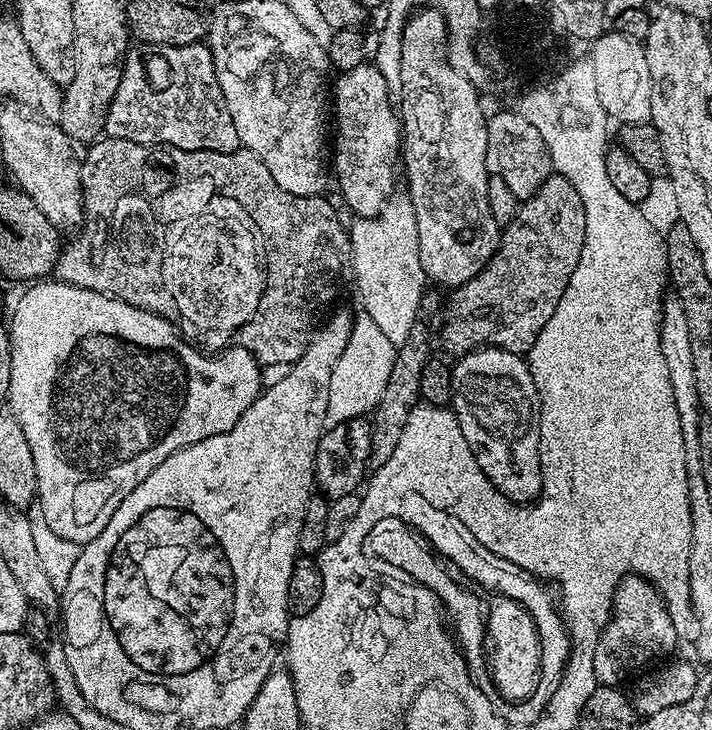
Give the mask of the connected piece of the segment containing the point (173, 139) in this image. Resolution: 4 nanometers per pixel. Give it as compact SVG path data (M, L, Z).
M200 42L181 48L161 44L133 47L123 59L121 82L105 114L103 131L135 144L176 148L180 152L234 152L241 147L216 81L211 51Z

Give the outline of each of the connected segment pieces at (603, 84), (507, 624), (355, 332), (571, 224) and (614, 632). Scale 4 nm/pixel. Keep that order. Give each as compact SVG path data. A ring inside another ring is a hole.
M619 30L611 32L599 36L591 45L590 59L598 102L607 116L613 121L620 120L621 125L645 123L650 117L652 83L650 66L646 66L644 45Z
M486 592L486 624L490 624L490 658L500 690L508 698L524 696L530 688L540 686L540 656L538 656L538 630L534 620L518 610L512 600L500 600L496 594Z
M360 314L353 319L350 340L346 342L346 350L338 358L328 383L328 401L326 402L325 421L329 425L341 424L371 413L379 400L379 395L386 387L394 366L397 347L393 345L381 330L378 330L371 318Z
M549 174L543 186L517 207L516 215L502 228L496 253L487 266L461 288L451 289L452 297L447 297L442 308L441 346L456 358L478 348L529 352L546 322L550 322L550 314L554 314L578 266L584 230L581 199L564 176Z
M633 574L624 577L616 587L612 599L612 614L600 632L600 641L592 659L597 681L604 686L623 685L623 680L634 675L639 668L652 663L655 665L671 657L671 652L676 648L676 636L678 629L672 624L668 605L664 603L656 587L649 584L643 576Z

